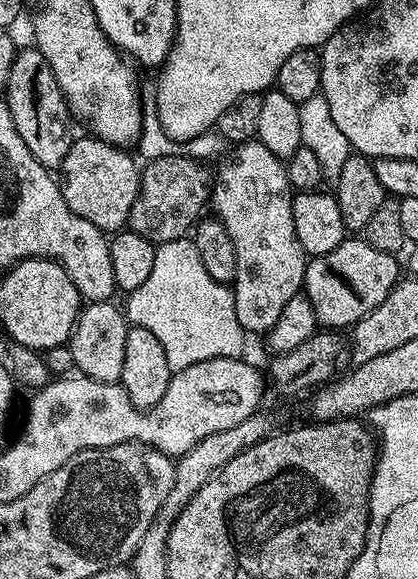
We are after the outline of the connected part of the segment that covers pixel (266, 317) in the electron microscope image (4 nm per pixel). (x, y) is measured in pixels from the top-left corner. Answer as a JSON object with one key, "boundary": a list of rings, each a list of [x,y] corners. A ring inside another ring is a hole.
{"boundary":[[[258,139],[236,144],[234,149],[230,154],[231,161],[225,162],[214,174],[209,209],[221,223],[225,223],[225,231],[229,231],[229,239],[233,239],[233,251],[237,251],[237,275],[233,282],[237,323],[241,323],[244,334],[266,335],[273,323],[281,319],[285,303],[301,292],[309,255],[301,247],[293,227],[293,190],[287,178],[286,164]]]}

